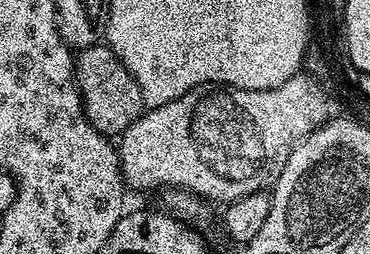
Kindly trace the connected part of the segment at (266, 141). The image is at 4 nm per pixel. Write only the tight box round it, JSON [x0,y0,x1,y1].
[116,73,330,205]

